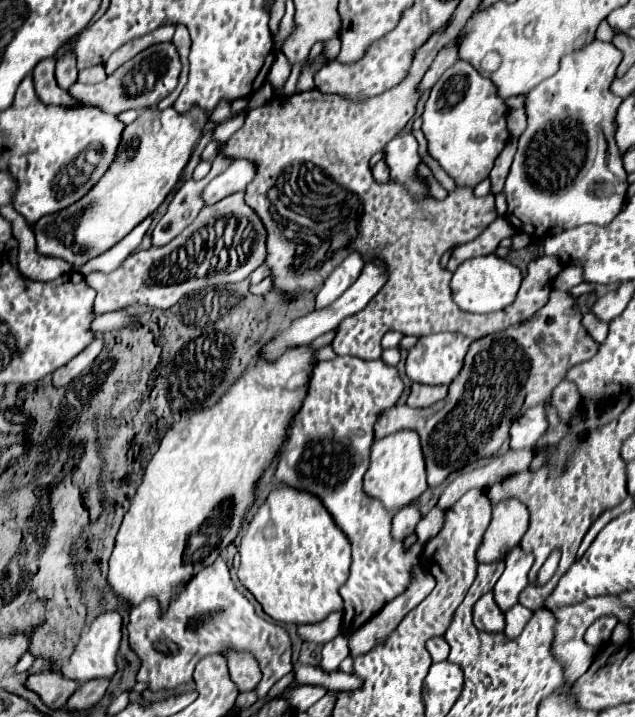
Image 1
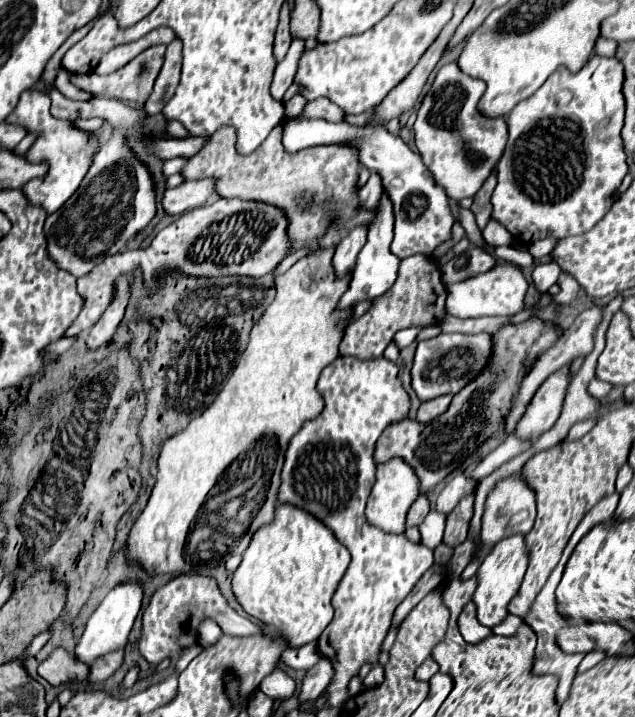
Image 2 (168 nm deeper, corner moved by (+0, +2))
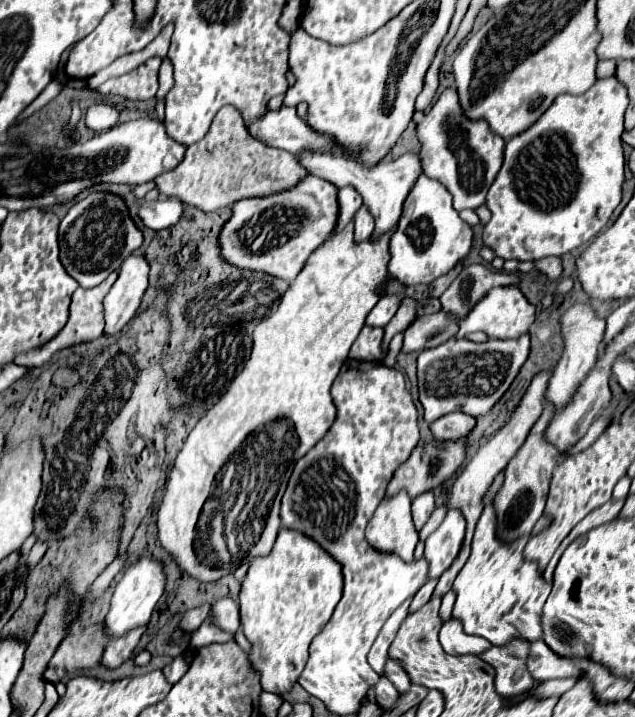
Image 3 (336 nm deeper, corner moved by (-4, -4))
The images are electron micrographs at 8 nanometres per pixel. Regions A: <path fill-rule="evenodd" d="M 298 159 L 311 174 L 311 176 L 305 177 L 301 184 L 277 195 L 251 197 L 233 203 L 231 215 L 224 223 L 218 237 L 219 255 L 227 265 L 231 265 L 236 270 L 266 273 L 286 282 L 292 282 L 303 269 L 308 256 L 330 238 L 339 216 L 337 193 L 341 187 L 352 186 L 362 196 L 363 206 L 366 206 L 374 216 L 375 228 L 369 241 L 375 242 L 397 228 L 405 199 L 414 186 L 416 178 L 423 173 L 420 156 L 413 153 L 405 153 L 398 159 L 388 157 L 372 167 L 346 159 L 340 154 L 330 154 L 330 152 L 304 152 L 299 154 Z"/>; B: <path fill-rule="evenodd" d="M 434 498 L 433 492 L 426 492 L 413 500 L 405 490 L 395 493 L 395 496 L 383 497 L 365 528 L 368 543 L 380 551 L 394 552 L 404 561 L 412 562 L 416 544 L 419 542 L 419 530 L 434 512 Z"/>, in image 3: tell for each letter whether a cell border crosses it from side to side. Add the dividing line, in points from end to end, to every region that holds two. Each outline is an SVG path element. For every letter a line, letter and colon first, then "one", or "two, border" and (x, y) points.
A: two, border (311, 176), (319, 176), (329, 181), (338, 189)
B: two, border (413, 500), (410, 505), (410, 514), (413, 526), (418, 531)

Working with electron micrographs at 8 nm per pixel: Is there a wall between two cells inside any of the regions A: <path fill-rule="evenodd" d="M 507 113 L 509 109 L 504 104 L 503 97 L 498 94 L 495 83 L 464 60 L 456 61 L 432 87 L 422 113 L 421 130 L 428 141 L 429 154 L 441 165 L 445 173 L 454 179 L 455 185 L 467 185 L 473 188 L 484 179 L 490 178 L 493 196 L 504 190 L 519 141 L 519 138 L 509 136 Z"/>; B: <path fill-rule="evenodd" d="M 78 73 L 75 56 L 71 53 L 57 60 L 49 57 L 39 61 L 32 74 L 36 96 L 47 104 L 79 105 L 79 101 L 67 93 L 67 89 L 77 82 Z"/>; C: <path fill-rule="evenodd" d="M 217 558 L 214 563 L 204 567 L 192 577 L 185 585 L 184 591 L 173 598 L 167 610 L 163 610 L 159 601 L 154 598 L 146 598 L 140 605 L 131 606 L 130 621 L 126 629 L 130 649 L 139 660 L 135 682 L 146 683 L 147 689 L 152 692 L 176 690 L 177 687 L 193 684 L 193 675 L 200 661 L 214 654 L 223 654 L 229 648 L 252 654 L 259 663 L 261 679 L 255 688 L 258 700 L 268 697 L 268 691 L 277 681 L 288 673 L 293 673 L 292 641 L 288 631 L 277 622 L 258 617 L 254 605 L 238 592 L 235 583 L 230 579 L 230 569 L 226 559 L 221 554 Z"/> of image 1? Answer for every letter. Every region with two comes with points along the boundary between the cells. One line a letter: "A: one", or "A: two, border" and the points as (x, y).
A: two, border (510, 137), (494, 160), (488, 174), (489, 177)
B: two, border (56, 60), (54, 64), (55, 81), (66, 90)
C: one

